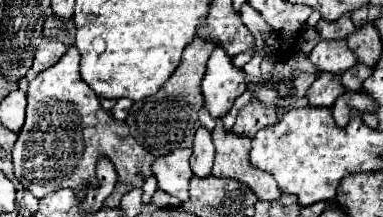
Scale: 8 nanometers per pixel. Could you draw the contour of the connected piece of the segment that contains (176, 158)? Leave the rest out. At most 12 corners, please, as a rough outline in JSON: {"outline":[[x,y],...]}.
{"outline":[[191,149],[157,157],[151,165],[159,189],[189,201]]}

